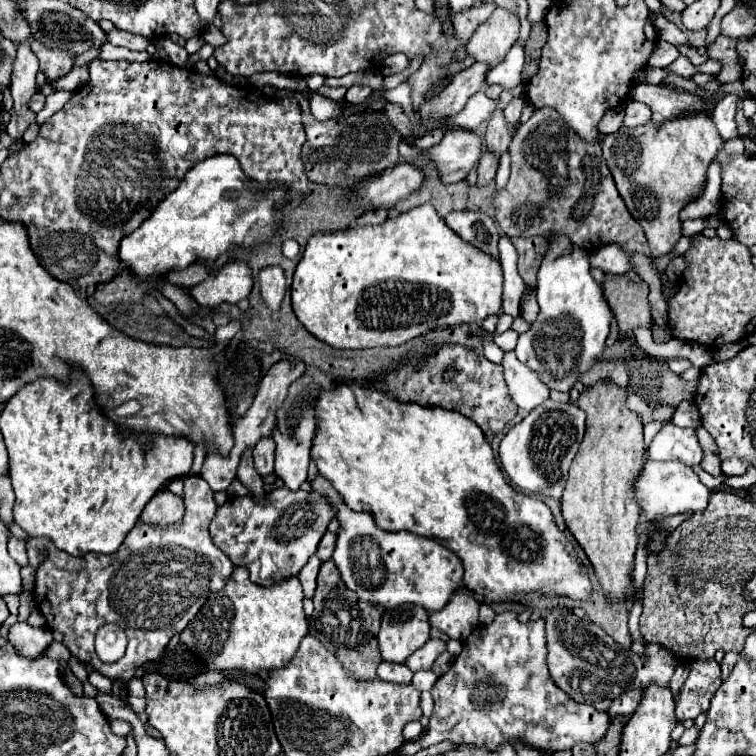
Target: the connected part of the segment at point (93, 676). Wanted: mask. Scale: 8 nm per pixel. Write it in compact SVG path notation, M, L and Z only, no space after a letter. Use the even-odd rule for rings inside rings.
M92 671L92 673L88 675L88 681L90 681L98 691L102 691L102 693L110 693L110 691L112 691L112 681L110 681L108 677L100 675L98 671Z

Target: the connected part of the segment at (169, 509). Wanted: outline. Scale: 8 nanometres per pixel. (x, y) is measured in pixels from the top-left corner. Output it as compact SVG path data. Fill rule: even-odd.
M162 487L156 497L152 497L142 513L142 521L144 523L158 523L158 525L170 525L180 521L180 517L184 515L184 503L182 497L174 495L170 489Z

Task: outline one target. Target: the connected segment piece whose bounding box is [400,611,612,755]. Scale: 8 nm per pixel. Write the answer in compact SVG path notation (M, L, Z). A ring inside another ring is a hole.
M504 611L494 617L490 625L478 627L470 633L470 637L462 643L462 653L456 657L454 665L448 673L440 675L432 687L434 711L430 715L430 725L424 735L414 741L406 741L400 747L400 755L412 755L420 749L430 745L452 741L452 743L470 743L486 749L496 749L506 741L524 741L526 745L540 749L540 751L562 751L572 749L578 741L598 743L604 739L610 717L592 709L592 705L578 705L576 701L568 699L552 681L548 667L546 667L546 635L544 635L544 619L520 623L516 613Z

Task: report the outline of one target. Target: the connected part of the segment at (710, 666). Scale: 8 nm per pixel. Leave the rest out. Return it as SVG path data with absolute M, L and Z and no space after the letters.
M696 659L690 665L690 675L678 693L676 717L678 721L696 719L700 713L708 713L710 699L720 687L720 665L712 659Z

